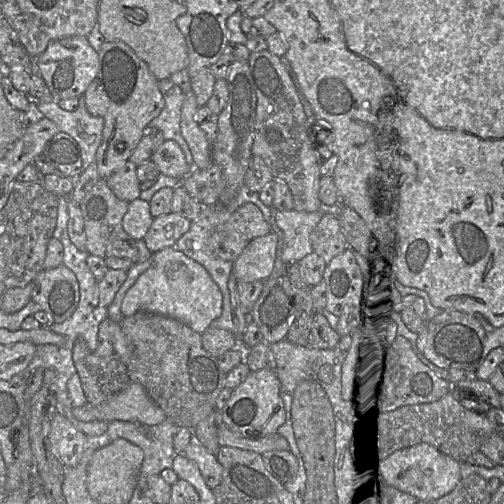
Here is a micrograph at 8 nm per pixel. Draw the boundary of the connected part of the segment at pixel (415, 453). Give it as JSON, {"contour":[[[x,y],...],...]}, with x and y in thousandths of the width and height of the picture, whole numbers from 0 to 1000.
{"contour":[[[835,879],[766,907],[746,921],[746,933],[768,960],[821,984],[829,994],[857,994],[905,966],[917,950],[913,923],[913,917],[875,899],[861,885]]]}

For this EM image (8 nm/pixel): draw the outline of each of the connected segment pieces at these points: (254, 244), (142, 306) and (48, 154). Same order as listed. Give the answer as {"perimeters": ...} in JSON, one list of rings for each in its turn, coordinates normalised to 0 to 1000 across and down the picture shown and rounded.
{"perimeters":[[[[542,458],[500,474],[462,522],[470,556],[530,556],[544,534],[552,466]]],[[[343,490],[302,502],[302,522],[250,577],[240,601],[244,629],[284,617],[327,625],[399,663],[440,621],[442,589],[411,536]]],[[[115,262],[91,284],[77,313],[111,333],[127,351],[141,353],[161,345],[159,292],[127,262]]]]}

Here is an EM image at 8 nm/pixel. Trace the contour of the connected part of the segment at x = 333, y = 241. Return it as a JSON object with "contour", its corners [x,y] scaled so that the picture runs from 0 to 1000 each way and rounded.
{"contour":[[[643,425],[615,466],[623,500],[651,524],[692,490],[669,431]]]}

